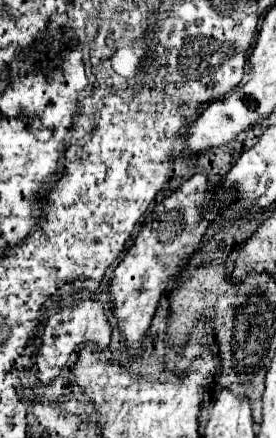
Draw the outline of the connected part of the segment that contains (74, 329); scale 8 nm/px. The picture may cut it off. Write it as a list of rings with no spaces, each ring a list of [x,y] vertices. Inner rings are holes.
[[[88,298],[80,304],[74,306],[66,306],[60,312],[56,312],[54,316],[48,318],[46,324],[46,332],[44,332],[44,340],[42,340],[42,348],[38,352],[36,358],[36,366],[38,366],[38,378],[42,384],[50,384],[54,376],[60,374],[62,366],[66,364],[68,356],[74,352],[76,346],[80,344],[96,344],[100,350],[104,350],[110,344],[110,334],[112,334],[112,326],[108,322],[106,316],[106,308],[100,300],[96,298]]]

